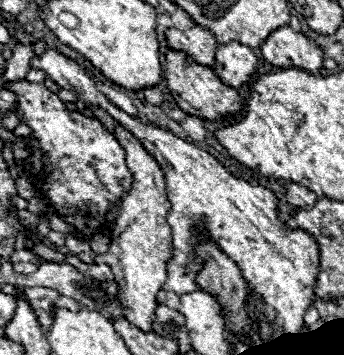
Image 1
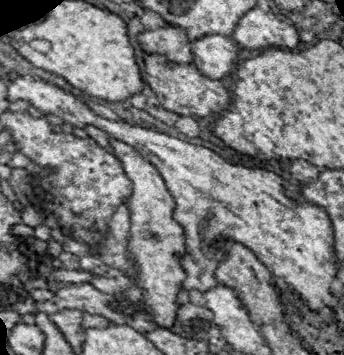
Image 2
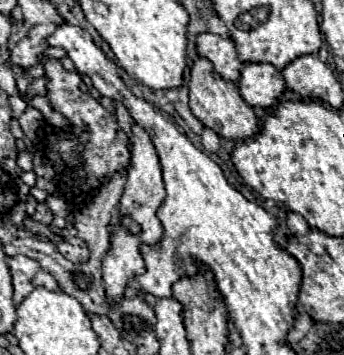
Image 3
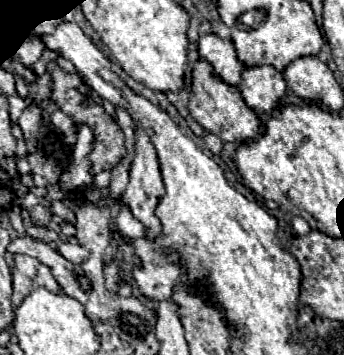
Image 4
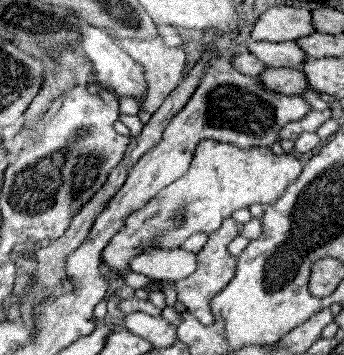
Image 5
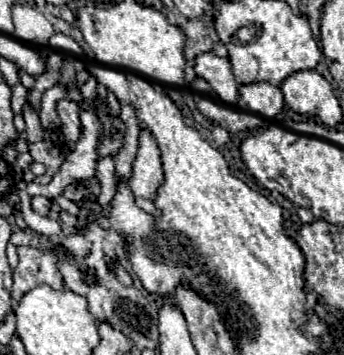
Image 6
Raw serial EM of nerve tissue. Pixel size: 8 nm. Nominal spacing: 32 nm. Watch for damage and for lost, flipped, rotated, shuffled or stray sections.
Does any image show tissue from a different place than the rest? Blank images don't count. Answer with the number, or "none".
5

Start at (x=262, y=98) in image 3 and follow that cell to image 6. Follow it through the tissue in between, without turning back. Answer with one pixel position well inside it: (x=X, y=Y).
(x=260, y=104)

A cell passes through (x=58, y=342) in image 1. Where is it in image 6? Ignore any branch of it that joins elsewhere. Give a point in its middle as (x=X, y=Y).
(x=55, y=328)

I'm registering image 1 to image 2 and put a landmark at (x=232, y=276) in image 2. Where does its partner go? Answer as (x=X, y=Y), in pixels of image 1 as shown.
(x=212, y=285)

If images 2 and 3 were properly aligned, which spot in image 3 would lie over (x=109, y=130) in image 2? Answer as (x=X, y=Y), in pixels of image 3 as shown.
(x=133, y=109)

